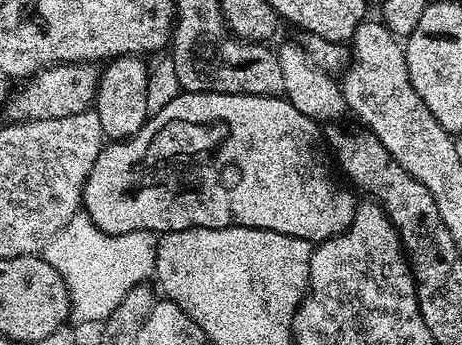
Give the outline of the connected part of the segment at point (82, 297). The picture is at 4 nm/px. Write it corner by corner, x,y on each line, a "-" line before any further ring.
78,211
55,236
45,244
43,256
63,279
69,288
71,305
89,321
104,322
106,317
123,303
123,295
134,286
148,282
157,268
156,233
131,231
123,235
111,235
99,231
95,223

